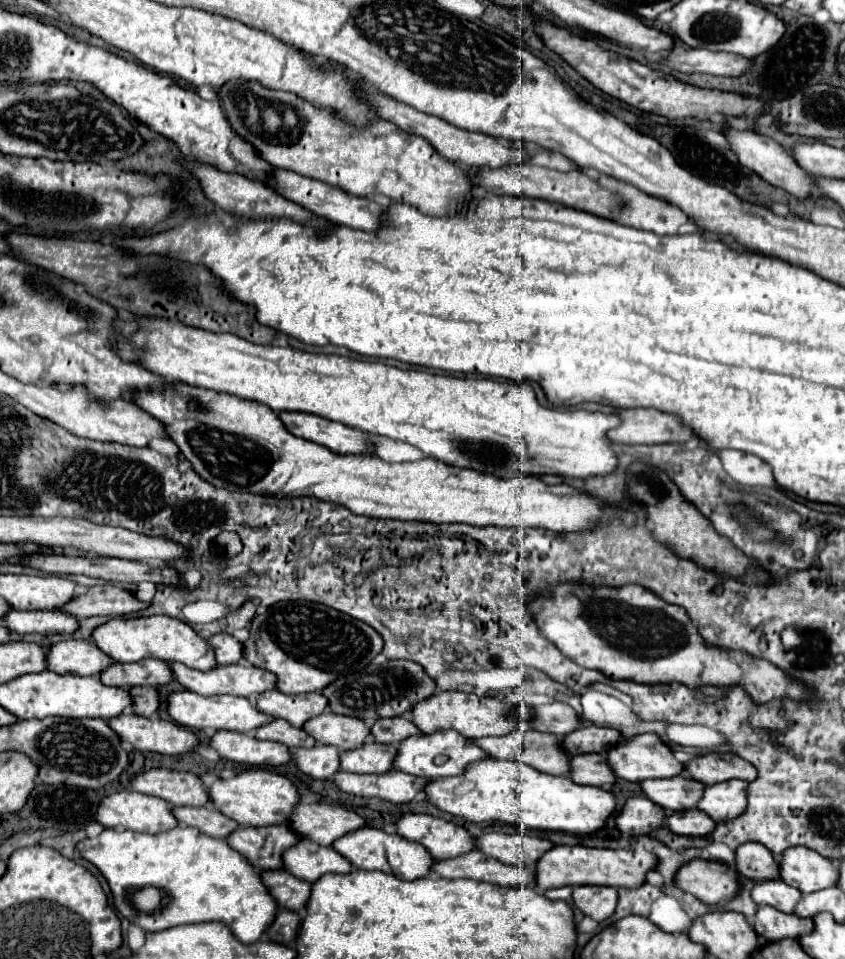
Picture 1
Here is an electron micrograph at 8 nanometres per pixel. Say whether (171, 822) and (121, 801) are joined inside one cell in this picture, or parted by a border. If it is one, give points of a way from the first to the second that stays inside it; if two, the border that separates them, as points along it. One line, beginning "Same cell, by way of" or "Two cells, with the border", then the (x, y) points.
Same cell, by way of (164, 816), (131, 821)

